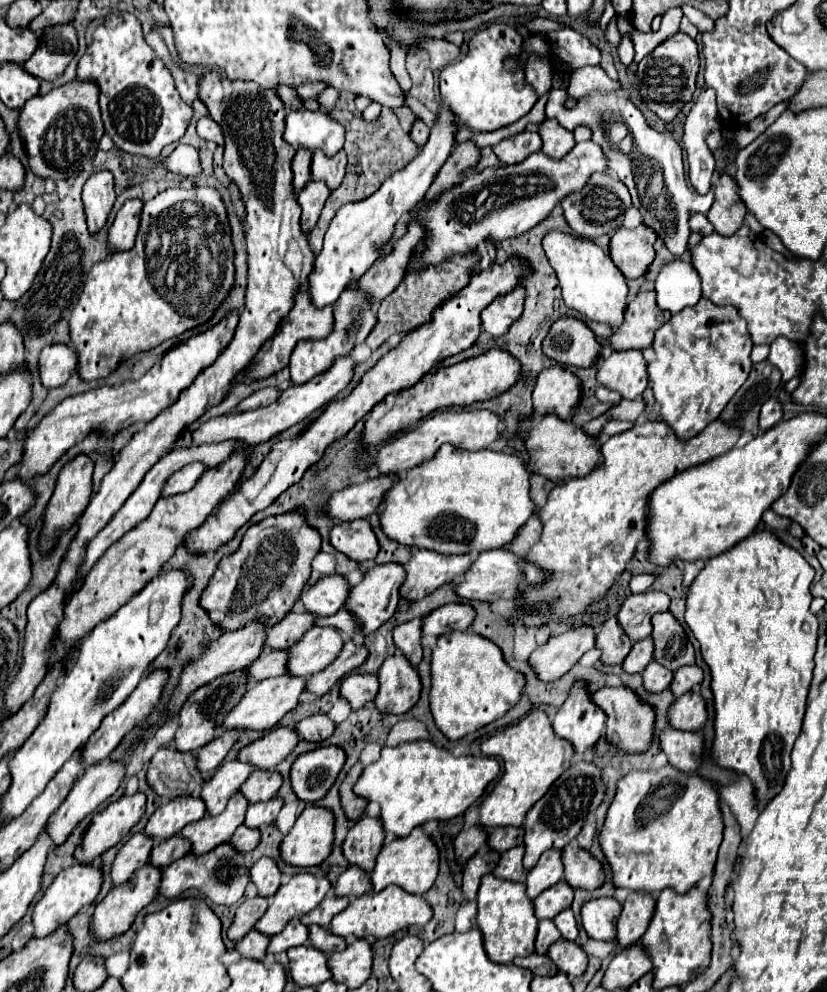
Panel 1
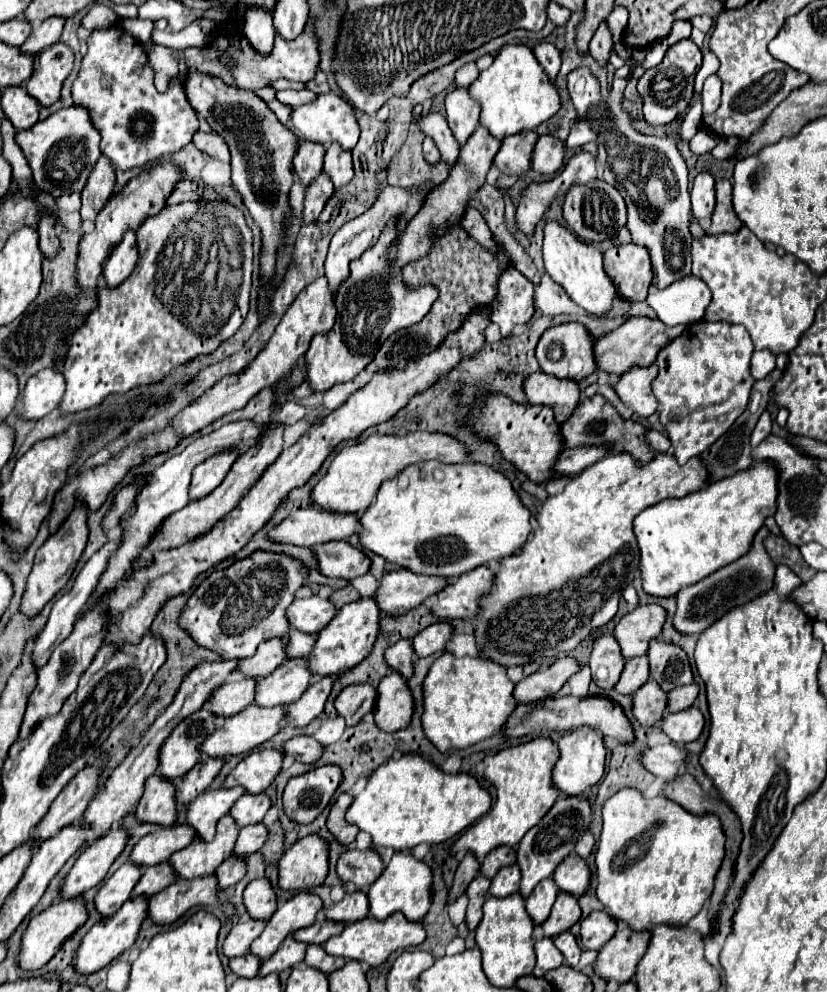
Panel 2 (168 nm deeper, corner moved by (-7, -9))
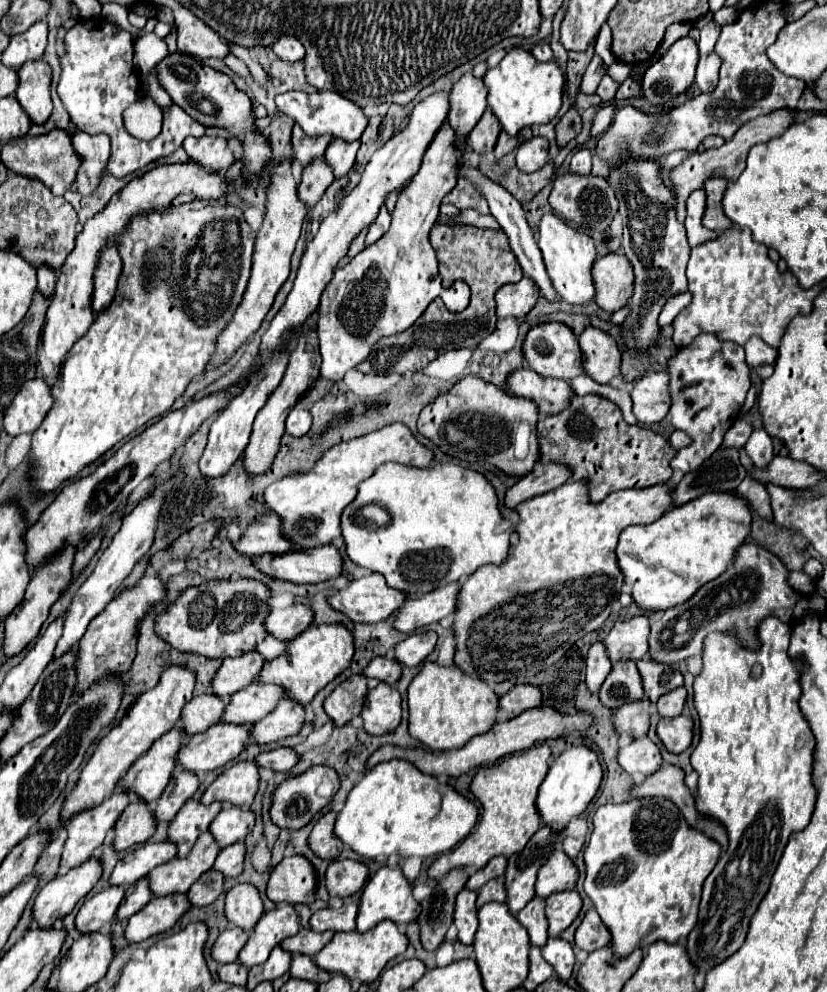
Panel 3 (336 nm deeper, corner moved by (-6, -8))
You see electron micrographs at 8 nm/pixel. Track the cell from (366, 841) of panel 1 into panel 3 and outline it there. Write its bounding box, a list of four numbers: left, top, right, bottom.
[326,859,368,897]

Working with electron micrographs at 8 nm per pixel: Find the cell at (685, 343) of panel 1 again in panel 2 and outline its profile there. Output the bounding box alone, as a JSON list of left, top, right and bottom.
[653,322,753,464]

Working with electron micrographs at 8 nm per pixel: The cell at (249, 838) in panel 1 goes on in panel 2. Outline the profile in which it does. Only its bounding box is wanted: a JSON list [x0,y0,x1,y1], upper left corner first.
[215,858,245,890]

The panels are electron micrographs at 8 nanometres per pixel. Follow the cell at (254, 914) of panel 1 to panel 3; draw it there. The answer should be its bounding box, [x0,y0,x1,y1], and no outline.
[212,925,248,965]

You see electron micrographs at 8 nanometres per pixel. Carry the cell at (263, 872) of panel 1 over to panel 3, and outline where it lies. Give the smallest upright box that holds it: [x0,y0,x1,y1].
[226,883,264,933]

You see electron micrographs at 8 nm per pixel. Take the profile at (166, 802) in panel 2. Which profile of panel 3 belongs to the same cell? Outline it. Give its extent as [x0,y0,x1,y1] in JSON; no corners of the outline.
[114,799,156,851]

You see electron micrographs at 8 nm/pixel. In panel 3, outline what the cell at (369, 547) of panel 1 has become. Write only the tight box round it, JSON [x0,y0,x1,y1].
[258,543,342,583]

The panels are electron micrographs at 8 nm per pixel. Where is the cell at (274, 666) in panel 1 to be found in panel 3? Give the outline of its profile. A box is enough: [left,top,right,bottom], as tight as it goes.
[182,693,226,735]

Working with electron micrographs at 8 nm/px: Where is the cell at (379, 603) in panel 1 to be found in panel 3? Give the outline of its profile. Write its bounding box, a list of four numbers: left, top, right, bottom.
[256,623,354,705]

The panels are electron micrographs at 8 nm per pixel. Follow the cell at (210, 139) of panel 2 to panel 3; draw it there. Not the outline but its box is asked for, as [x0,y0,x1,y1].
[182,137,236,171]

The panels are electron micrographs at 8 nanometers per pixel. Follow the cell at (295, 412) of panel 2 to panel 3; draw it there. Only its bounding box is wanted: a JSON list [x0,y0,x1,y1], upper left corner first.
[286,409,312,437]

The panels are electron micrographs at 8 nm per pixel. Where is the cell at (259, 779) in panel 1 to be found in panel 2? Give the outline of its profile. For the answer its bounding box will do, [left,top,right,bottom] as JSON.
[229,794,271,828]

